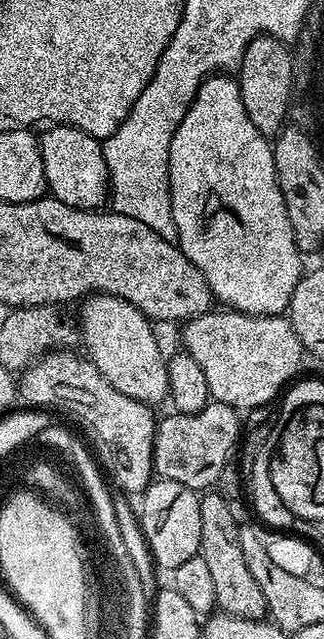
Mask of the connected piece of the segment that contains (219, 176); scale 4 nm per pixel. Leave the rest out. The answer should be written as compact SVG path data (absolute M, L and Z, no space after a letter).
M212 76L201 84L189 112L185 112L185 120L181 120L181 124L169 144L167 179L171 185L171 211L175 221L175 237L179 251L198 268L201 276L205 276L205 280L211 289L212 299L224 307L239 311L241 314L252 314L253 316L282 315L291 305L293 288L297 288L299 279L305 273L304 255L301 253L299 245L295 243L293 228L289 224L289 212L285 208L285 200L281 196L279 173L275 170L275 152L272 143L268 141L264 134L257 132L257 128L253 128L253 120L249 120L249 112L245 112L239 83L234 77Z

